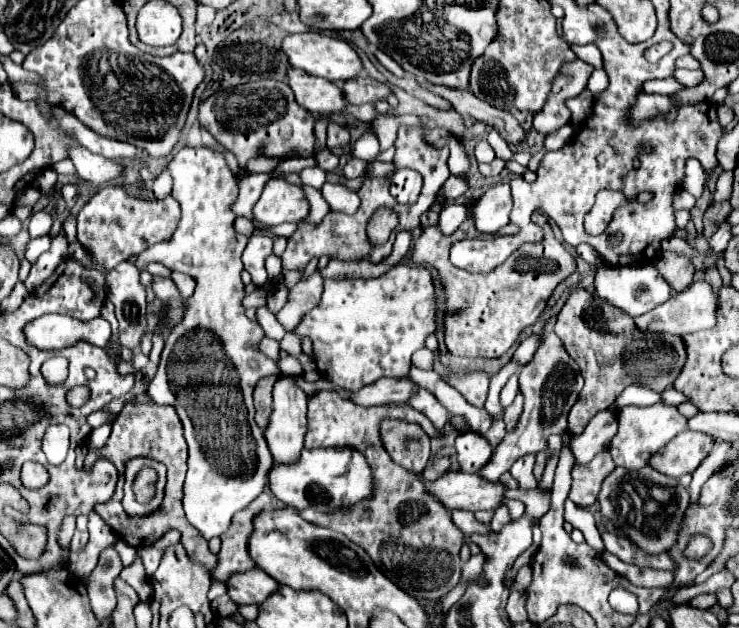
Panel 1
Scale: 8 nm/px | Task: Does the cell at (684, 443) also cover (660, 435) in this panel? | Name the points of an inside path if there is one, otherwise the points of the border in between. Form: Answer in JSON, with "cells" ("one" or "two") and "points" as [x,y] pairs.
{"cells":"two","points":[[649,465],[652,455],[663,450],[673,438],[676,438],[676,435],[687,430]]}

